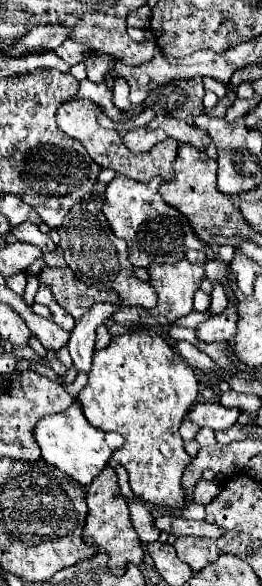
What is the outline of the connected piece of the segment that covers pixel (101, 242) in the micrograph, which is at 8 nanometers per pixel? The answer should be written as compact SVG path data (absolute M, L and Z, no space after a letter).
M101 196L91 200L89 204L81 204L81 202L75 204L75 208L69 210L63 224L57 228L57 232L61 236L59 246L65 252L65 262L83 284L97 286L99 290L115 290L125 306L143 306L143 308L157 306L155 288L135 278L133 266L127 256L125 240L117 238L109 228L101 212Z

